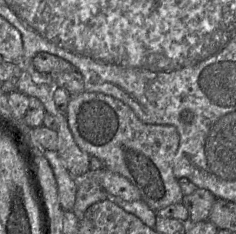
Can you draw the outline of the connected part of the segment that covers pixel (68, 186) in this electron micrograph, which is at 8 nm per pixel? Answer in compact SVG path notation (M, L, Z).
M44 150L44 156L47 159L55 177L59 203L62 210L72 211L78 190L77 181L68 172L57 151Z

